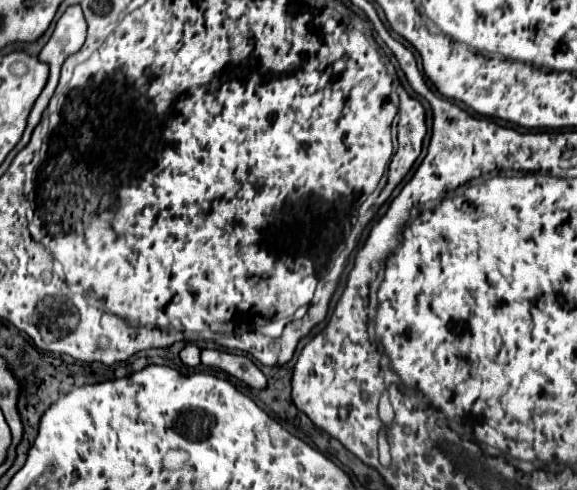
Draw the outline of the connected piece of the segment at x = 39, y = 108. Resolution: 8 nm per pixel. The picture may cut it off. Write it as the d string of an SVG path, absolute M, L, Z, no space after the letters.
M73 4L63 12L63 16L59 18L53 30L53 36L39 52L39 60L49 64L49 80L43 92L39 94L39 100L35 100L35 108L31 110L31 120L41 120L41 114L47 108L47 102L53 96L55 86L59 82L59 70L63 60L69 54L75 54L83 46L85 36L87 36L87 22L83 18L81 6Z

